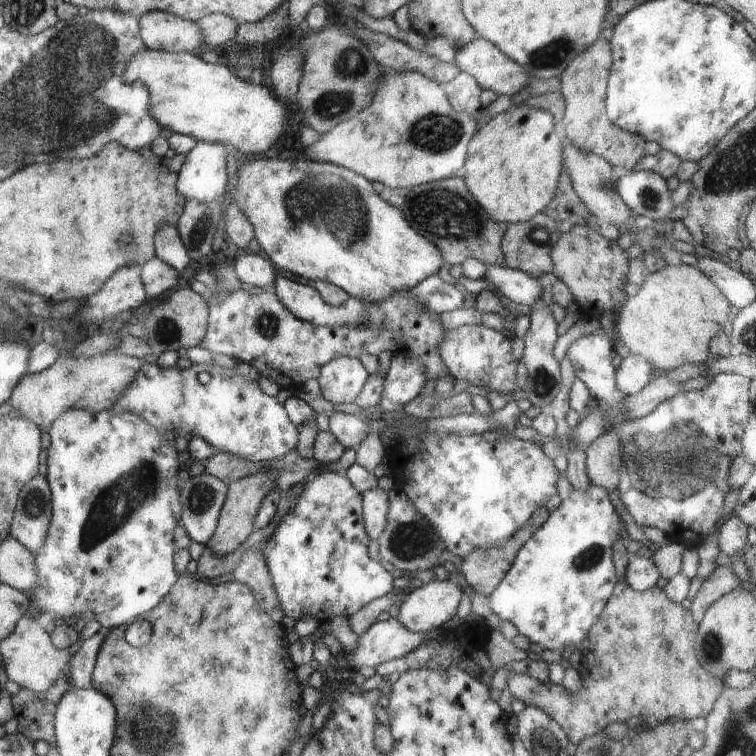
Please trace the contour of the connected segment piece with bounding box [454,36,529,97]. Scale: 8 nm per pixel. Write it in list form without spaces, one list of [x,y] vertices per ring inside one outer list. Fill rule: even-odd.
[[[478,36],[465,44],[455,54],[456,66],[471,74],[482,86],[500,96],[513,96],[528,80],[528,74],[522,65],[514,62],[502,50]]]

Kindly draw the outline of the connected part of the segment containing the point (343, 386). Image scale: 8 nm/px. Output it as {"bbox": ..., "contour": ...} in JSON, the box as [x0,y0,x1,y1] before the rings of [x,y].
{"bbox":[317,357,369,404],"contour":[[[336,357],[321,366],[317,378],[323,398],[333,404],[356,402],[368,384],[369,373],[356,357]]]}

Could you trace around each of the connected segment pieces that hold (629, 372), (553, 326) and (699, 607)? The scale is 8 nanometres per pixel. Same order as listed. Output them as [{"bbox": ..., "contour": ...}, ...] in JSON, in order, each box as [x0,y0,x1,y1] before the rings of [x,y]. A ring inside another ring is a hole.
[{"bbox":[615,354,655,395],"contour":[[[630,354],[616,369],[615,385],[624,395],[640,393],[654,378],[655,369],[646,357]]]},{"bbox":[523,274,561,412],"contour":[[[541,274],[538,275],[537,281],[542,287],[545,296],[540,298],[533,306],[531,310],[530,327],[526,332],[523,339],[523,358],[524,364],[528,369],[528,380],[526,380],[527,399],[533,404],[533,412],[540,410],[547,410],[548,405],[554,400],[554,397],[560,392],[561,383],[561,370],[559,362],[553,355],[554,343],[558,337],[557,323],[554,321],[552,311],[550,311],[549,303],[549,288],[556,280],[554,274]]]},{"bbox":[689,566,742,623],"contour":[[[716,566],[702,581],[700,589],[691,601],[689,608],[692,612],[691,616],[699,623],[714,601],[742,585],[742,581],[735,575],[730,566]]]}]

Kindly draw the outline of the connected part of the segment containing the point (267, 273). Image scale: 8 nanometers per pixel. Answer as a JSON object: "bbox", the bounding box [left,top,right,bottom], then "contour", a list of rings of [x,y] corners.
{"bbox":[235,253,276,289],"contour":[[[251,253],[240,254],[235,260],[235,272],[238,280],[245,287],[271,289],[275,283],[276,268],[270,260]]]}

